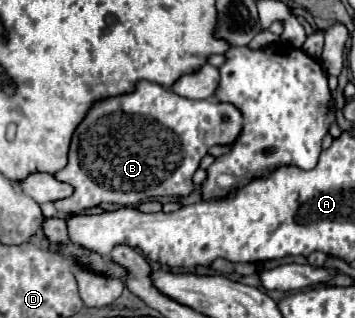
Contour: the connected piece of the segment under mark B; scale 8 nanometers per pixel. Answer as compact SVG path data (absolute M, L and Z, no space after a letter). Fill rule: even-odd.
M139 80L133 92L97 100L75 128L69 162L55 174L75 188L67 200L57 200L59 212L77 212L99 204L135 206L147 198L189 196L191 176L215 144L231 142L241 128L241 116L231 104L189 100L161 84Z

